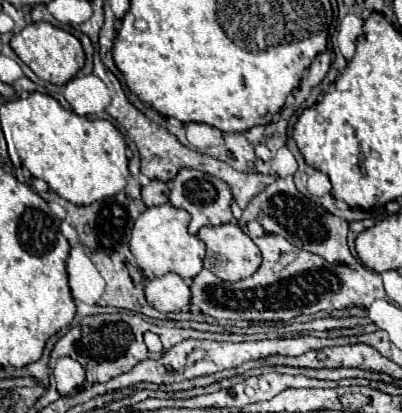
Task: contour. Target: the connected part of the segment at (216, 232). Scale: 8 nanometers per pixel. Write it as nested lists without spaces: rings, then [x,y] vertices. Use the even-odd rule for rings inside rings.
[[[220,224],[220,226],[206,226],[198,230],[198,238],[206,244],[206,256],[204,256],[204,268],[208,268],[214,276],[226,282],[238,282],[248,276],[252,276],[260,266],[260,250],[256,250],[256,244],[250,236],[242,232],[238,224]]]

